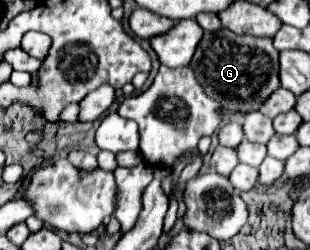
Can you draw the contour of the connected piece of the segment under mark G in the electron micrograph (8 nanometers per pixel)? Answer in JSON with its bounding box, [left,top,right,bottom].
[191,28,279,114]

